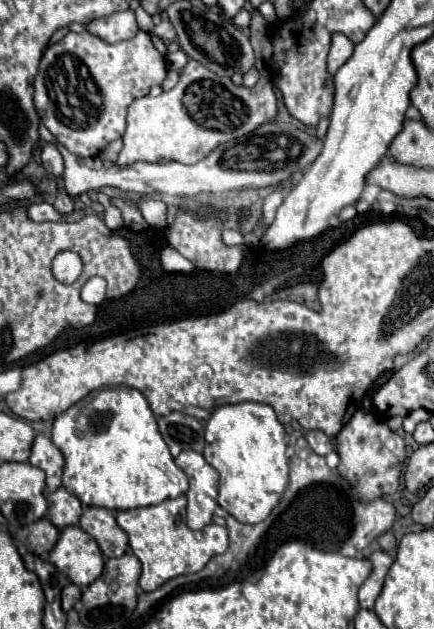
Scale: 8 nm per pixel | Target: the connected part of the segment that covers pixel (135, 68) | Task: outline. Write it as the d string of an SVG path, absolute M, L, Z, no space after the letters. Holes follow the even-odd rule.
M69 32L63 40L49 44L41 64L39 72L35 76L35 108L43 120L43 124L49 128L49 132L75 156L97 156L109 142L123 136L125 130L125 114L129 104L139 98L147 96L151 86L161 84L167 74L167 62L165 58L155 50L151 36L147 32L137 32L135 38L123 40L117 44L105 44L103 40L95 38L89 32ZM67 96L75 96L75 104L67 102Z

